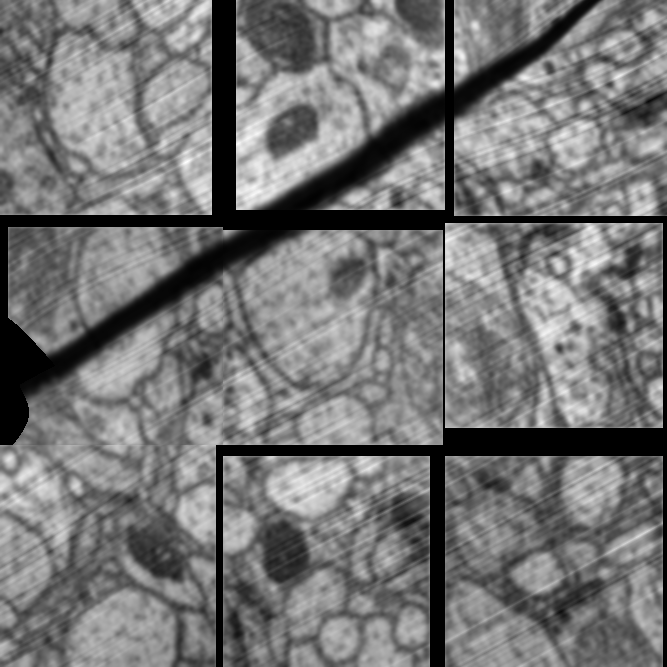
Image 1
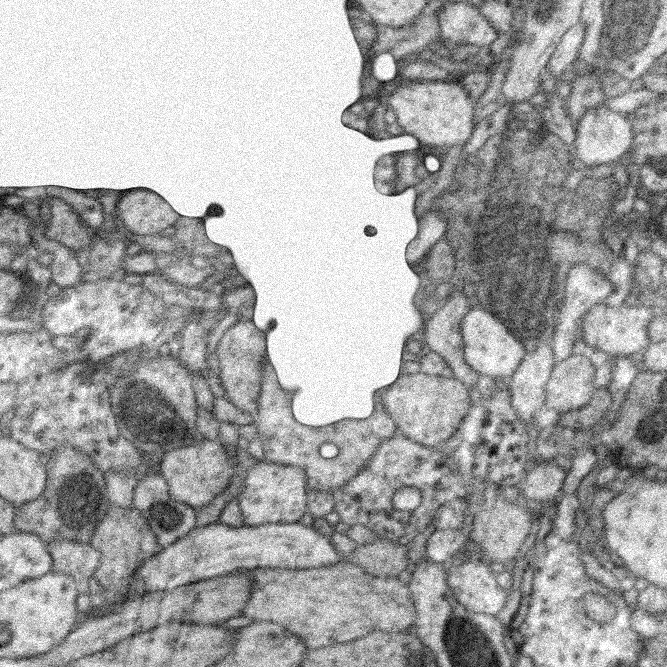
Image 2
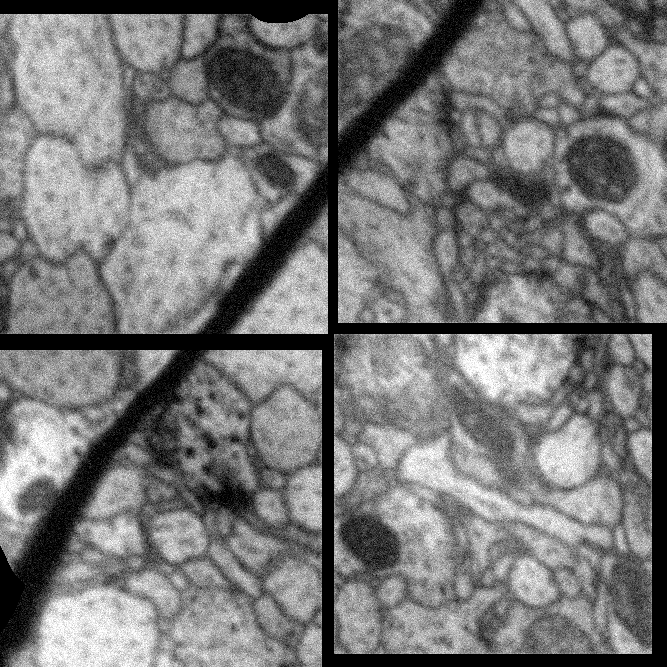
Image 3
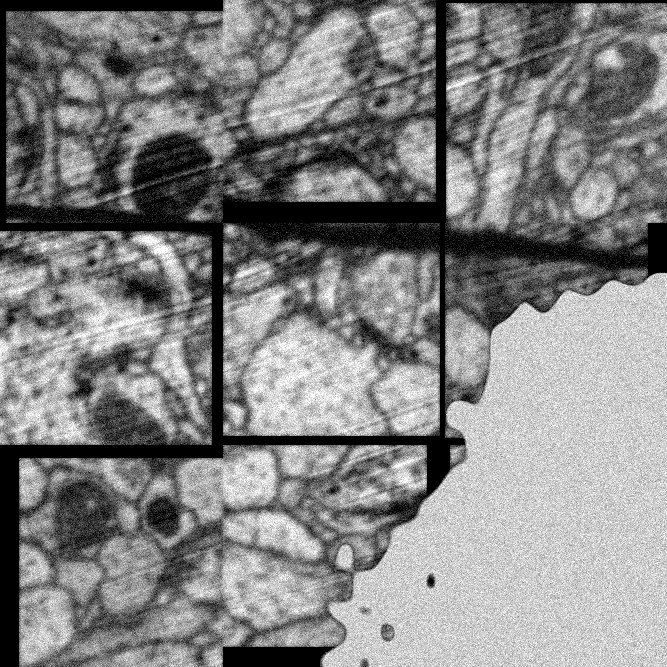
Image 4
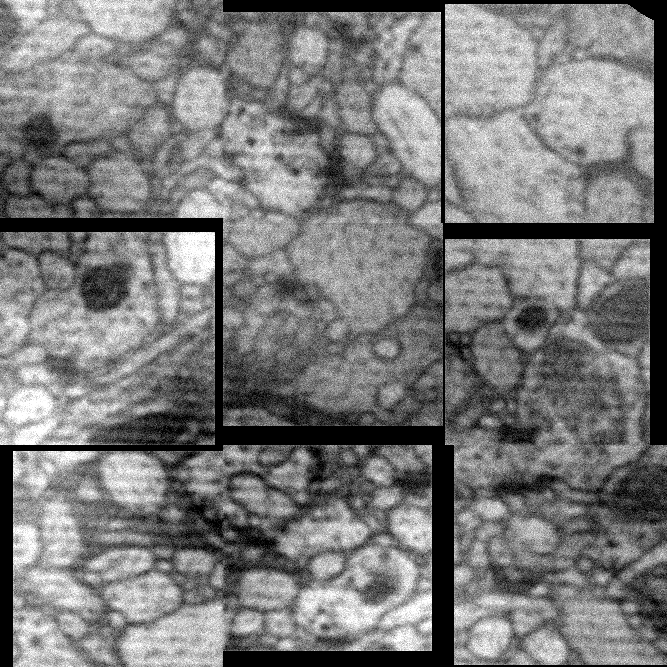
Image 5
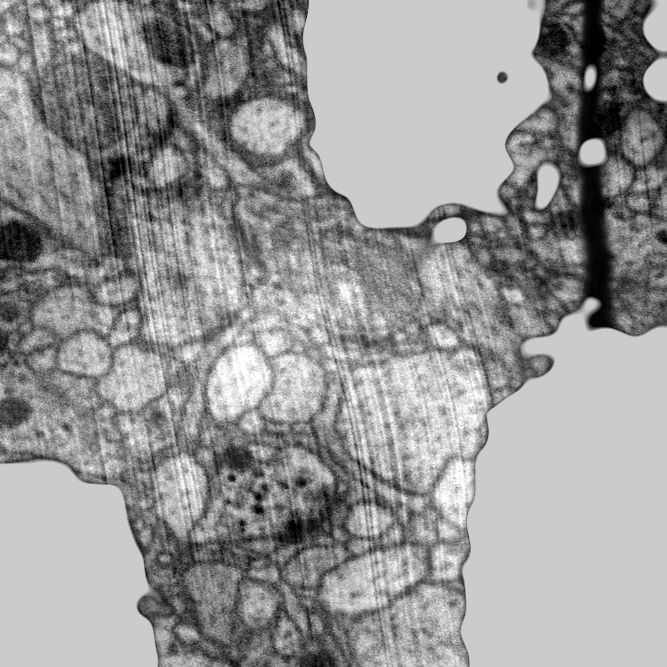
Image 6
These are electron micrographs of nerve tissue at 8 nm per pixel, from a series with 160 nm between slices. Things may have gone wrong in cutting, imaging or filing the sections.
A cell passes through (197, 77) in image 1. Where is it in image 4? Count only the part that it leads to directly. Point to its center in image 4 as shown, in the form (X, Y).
(134, 567)

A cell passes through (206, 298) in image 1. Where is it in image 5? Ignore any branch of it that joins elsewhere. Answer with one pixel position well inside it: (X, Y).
(356, 149)

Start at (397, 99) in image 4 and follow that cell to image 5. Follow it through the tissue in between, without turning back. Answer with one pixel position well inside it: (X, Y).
(196, 564)

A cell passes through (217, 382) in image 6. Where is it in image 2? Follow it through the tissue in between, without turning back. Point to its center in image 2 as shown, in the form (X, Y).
(491, 349)

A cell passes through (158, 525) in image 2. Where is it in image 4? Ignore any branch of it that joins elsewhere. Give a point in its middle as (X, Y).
(162, 519)

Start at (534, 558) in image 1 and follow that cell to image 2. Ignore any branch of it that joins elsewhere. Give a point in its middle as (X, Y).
(603, 136)

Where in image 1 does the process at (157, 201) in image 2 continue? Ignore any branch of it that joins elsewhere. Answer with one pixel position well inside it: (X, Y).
(572, 145)

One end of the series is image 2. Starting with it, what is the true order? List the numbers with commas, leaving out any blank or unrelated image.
2, 4, 3, 5, 6, 1

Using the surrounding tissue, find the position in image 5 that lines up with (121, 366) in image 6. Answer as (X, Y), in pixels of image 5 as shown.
(90, 177)

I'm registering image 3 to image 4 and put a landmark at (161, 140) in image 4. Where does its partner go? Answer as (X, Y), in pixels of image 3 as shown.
(643, 153)

